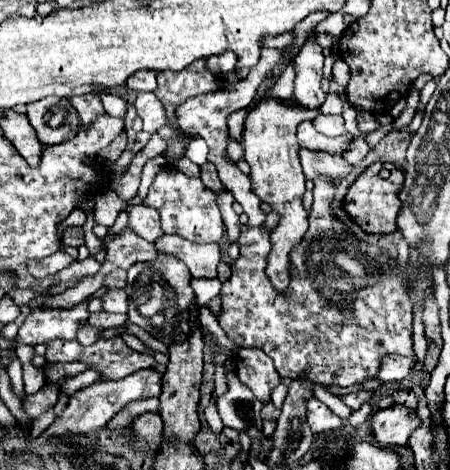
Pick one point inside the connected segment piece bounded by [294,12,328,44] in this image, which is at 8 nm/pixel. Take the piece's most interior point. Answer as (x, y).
(305, 26)

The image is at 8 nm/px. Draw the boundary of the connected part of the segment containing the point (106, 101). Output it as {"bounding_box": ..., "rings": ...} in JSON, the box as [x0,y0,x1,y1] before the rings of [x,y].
{"bounding_box":[100,92,128,120],"rings":[[[102,92],[100,98],[102,98],[102,104],[104,104],[106,114],[110,114],[110,116],[114,116],[114,118],[122,118],[122,120],[126,118],[126,108],[128,108],[128,104],[126,104],[120,96]]]}

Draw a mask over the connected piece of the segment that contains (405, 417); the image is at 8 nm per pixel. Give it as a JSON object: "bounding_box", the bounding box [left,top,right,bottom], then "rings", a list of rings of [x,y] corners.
{"bounding_box":[370,406,420,446],"rings":[[[400,406],[378,410],[370,418],[372,436],[380,446],[404,446],[418,426],[420,418],[408,408]]]}

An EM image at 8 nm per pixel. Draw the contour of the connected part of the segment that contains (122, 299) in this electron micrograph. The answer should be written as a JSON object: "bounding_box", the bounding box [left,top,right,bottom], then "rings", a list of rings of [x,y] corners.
{"bounding_box":[102,296,128,312],"rings":[[[102,296],[102,310],[104,312],[128,312],[128,300],[126,296]]]}

